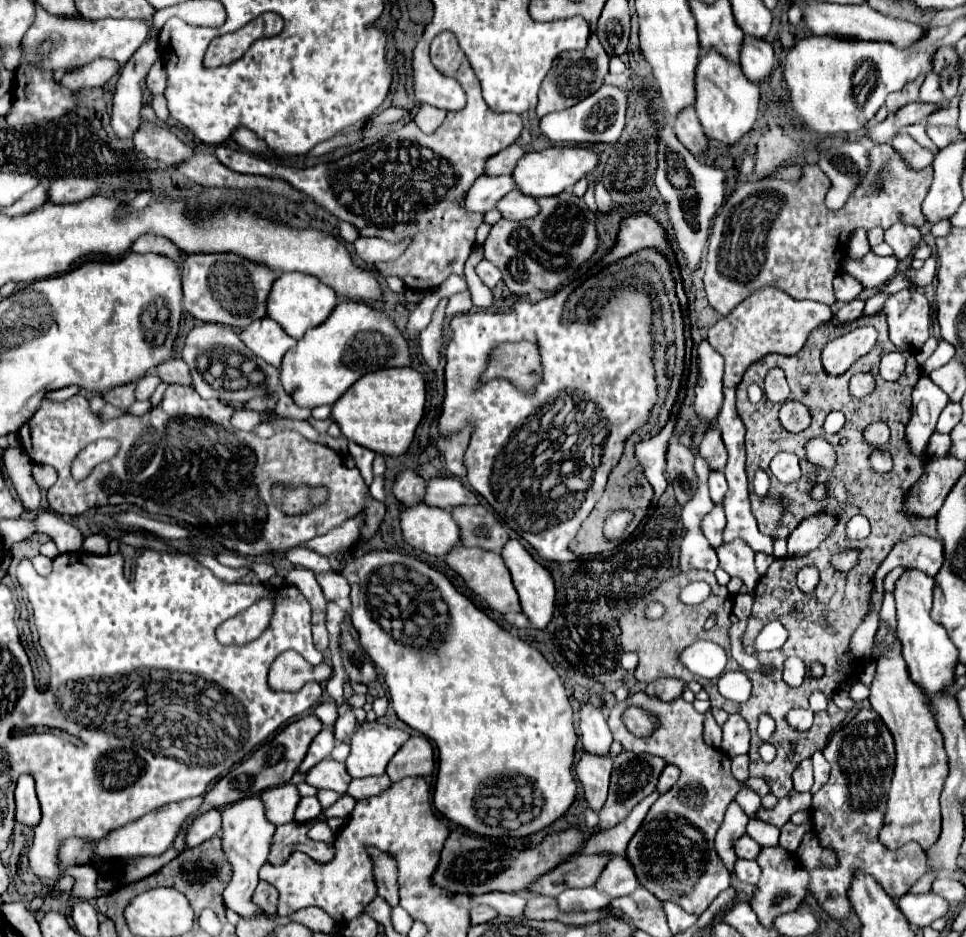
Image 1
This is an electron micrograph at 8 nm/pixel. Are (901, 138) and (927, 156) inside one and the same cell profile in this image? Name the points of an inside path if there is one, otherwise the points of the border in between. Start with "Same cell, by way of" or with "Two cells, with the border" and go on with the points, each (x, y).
Same cell, by way of (914, 147)

